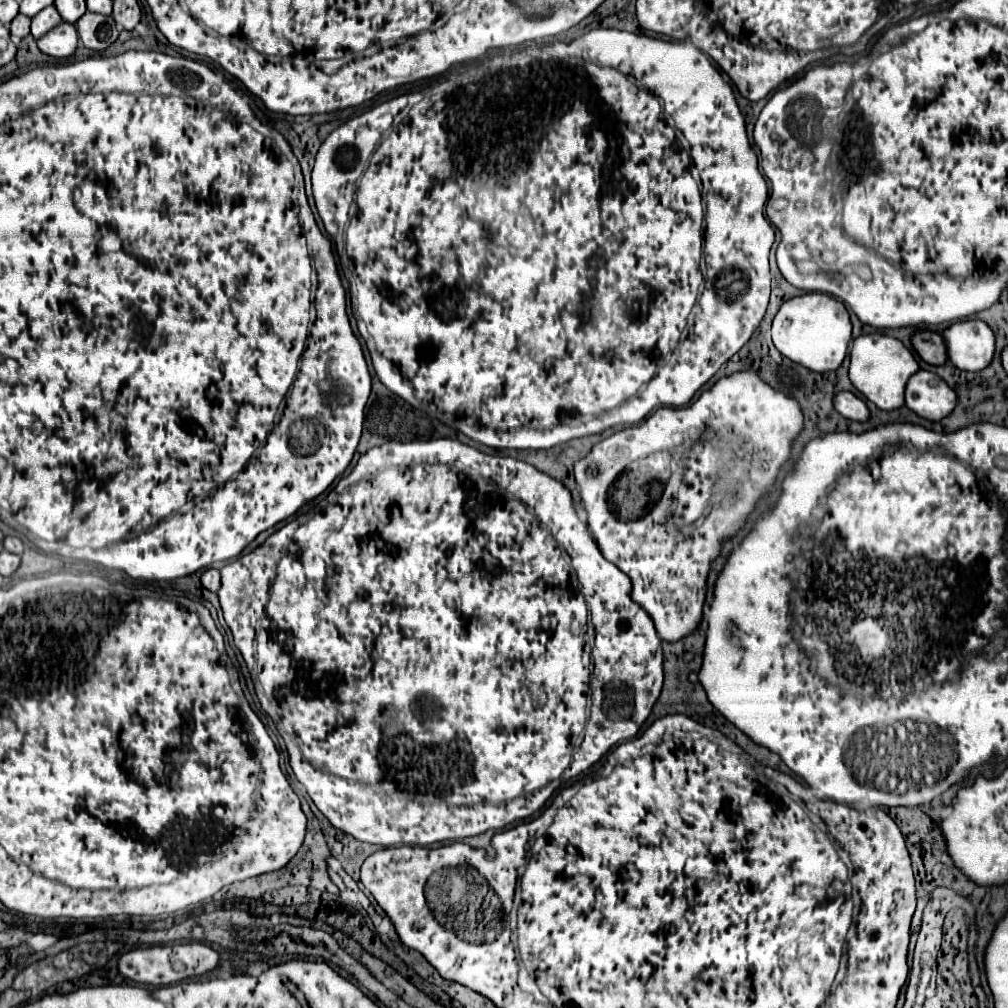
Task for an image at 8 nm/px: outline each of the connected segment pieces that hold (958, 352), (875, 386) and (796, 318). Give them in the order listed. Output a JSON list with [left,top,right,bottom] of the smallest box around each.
[[945,321,995,371],[849,333,921,411],[773,293,851,373]]

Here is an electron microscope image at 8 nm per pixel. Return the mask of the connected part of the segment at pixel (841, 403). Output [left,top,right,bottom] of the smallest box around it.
[835,393,869,421]

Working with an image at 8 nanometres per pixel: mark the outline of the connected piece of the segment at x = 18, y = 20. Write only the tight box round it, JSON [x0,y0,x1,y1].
[11,13,31,39]

